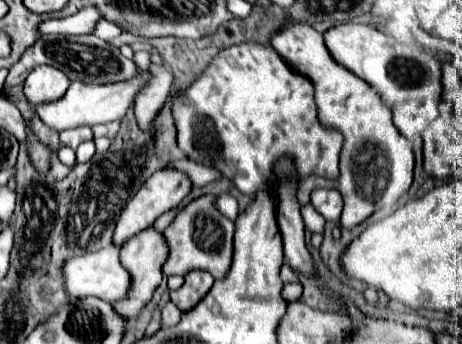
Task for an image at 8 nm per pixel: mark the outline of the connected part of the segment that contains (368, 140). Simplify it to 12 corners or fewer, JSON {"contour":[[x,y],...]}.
{"contour":[[287,24],[273,48],[313,82],[319,122],[343,134],[341,176],[343,196],[353,228],[413,182],[391,108],[335,64],[323,34]]}

